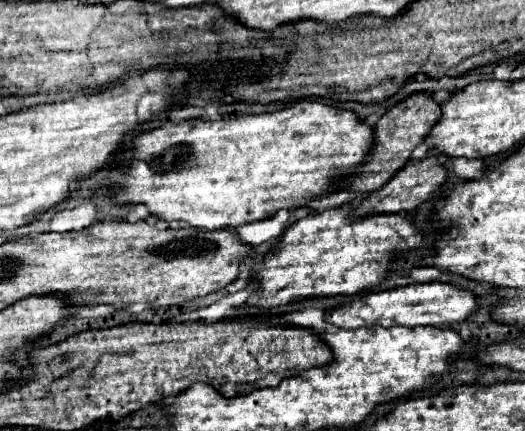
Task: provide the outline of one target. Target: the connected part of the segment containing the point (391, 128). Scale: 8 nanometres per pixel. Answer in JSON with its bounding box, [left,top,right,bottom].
[348,91,442,193]

